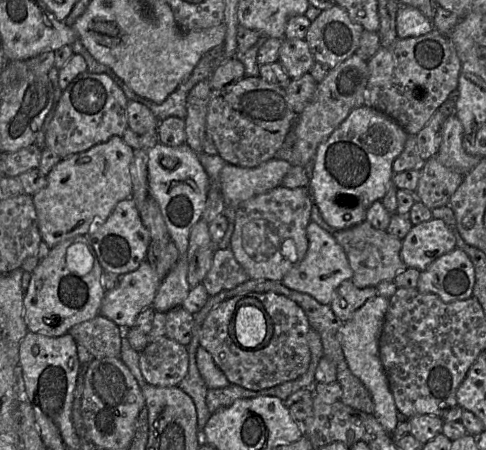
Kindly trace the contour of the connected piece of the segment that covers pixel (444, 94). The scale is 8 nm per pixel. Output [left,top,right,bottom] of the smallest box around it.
[366,30,461,134]

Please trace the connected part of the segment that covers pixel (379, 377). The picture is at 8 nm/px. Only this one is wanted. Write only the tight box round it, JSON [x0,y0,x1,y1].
[338,294,397,434]

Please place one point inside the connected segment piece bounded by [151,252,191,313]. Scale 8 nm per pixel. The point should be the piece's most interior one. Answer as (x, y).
(174, 289)

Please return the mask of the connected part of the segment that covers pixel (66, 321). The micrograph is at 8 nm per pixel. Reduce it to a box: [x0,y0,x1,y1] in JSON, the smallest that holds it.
[24,235,106,337]

